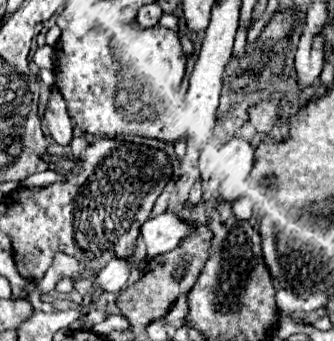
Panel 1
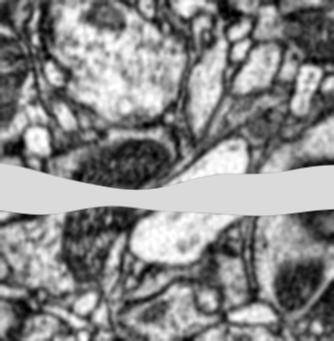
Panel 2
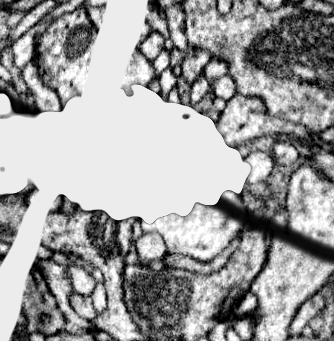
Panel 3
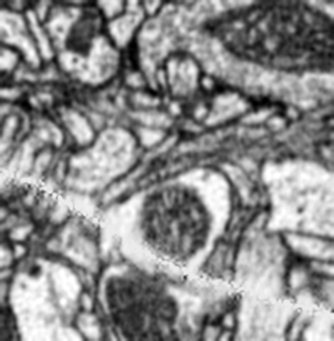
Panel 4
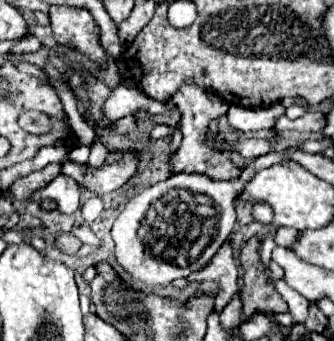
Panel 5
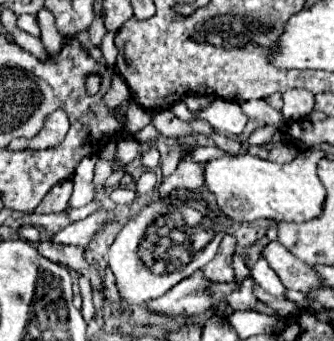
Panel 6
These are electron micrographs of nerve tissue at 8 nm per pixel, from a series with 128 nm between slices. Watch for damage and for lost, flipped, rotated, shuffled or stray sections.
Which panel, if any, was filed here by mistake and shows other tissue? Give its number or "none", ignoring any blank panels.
none

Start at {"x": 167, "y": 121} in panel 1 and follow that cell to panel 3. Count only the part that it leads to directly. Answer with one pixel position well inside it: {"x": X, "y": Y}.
{"x": 70, "y": 54}

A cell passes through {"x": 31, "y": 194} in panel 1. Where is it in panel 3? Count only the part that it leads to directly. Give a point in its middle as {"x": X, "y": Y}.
{"x": 100, "y": 231}

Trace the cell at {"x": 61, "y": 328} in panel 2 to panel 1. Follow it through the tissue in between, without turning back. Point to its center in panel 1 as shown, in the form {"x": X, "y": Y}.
{"x": 7, "y": 315}

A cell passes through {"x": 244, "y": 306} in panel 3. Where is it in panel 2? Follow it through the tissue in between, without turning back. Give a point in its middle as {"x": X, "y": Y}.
{"x": 259, "y": 313}

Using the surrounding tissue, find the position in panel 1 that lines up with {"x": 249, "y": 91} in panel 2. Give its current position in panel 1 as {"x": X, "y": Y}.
{"x": 242, "y": 101}

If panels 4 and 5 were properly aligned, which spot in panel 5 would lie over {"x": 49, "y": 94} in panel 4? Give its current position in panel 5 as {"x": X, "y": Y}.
{"x": 57, "y": 96}

